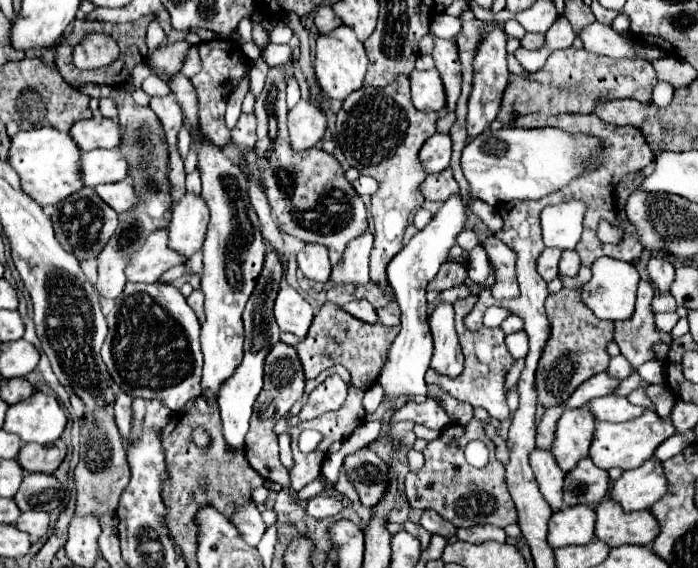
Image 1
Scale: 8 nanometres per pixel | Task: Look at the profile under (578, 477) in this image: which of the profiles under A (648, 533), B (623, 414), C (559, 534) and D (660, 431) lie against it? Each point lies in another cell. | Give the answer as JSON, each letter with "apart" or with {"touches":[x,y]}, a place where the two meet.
{"A":{"touches":[601,501]},"B":"apart","C":{"touches":[578,503]},"D":{"touches":[595,464]}}

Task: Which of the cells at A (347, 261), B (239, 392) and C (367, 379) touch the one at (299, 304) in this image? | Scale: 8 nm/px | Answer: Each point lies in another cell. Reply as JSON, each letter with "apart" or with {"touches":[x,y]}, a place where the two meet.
{"A":"apart","B":{"touches":[273,310]},"C":{"touches":[308,329]}}

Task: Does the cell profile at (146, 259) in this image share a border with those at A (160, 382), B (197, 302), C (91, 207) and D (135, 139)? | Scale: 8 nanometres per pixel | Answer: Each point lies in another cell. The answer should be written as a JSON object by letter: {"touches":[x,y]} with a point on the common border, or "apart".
{"A":{"touches":[142,282]},"B":"apart","C":"apart","D":{"touches":[139,250]}}

